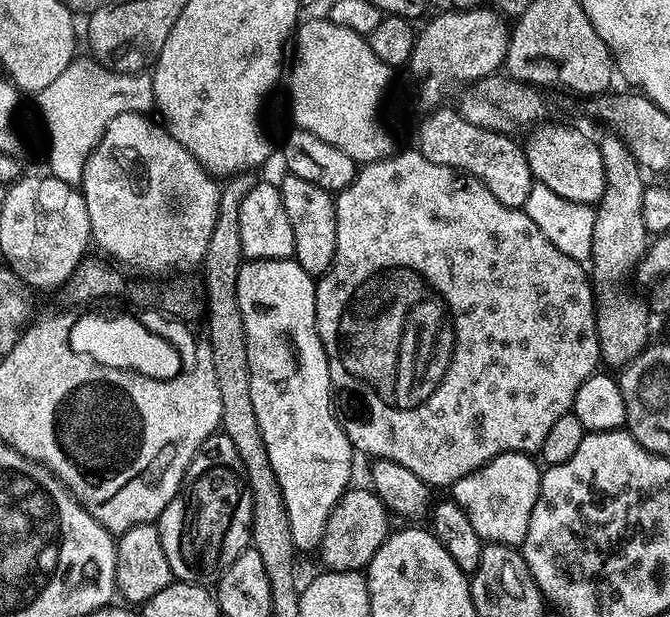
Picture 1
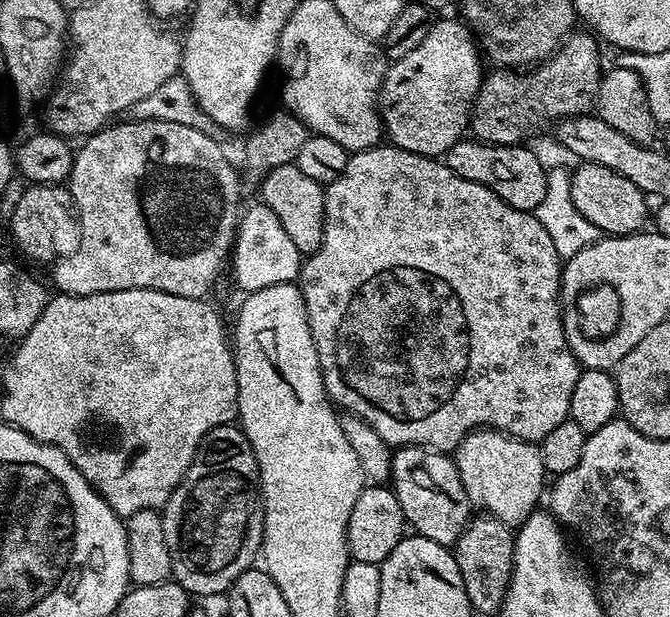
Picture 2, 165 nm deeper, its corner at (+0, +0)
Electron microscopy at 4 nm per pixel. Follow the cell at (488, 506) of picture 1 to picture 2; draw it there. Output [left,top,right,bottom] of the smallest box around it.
[454,430,546,526]

